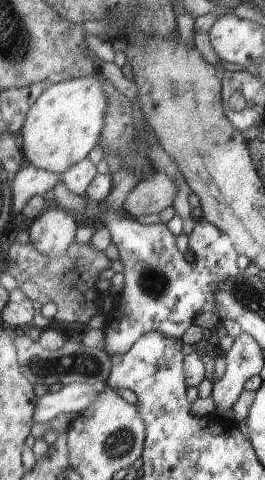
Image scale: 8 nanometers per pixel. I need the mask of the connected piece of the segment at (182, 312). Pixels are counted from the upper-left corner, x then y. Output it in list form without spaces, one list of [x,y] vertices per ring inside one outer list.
[[[86,196],[83,198],[86,200],[83,216],[98,220],[102,226],[109,228],[120,260],[125,265],[120,306],[116,313],[110,315],[104,327],[106,342],[103,350],[110,356],[129,353],[141,337],[154,331],[181,339],[194,326],[195,317],[200,313],[211,311],[218,315],[219,285],[241,275],[237,267],[238,247],[227,233],[211,221],[202,219],[192,234],[191,247],[196,258],[189,263],[177,249],[177,236],[169,231],[166,224],[143,225],[126,211],[116,210],[103,215],[103,202],[93,201]]]

